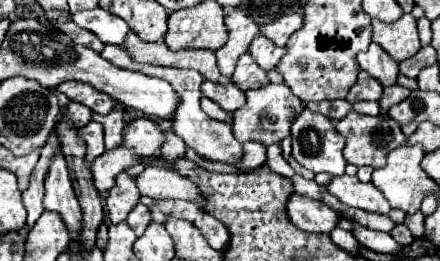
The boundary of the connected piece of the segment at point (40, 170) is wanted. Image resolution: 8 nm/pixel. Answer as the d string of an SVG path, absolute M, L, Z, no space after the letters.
M53 132L47 140L47 144L41 148L41 158L31 174L31 184L29 188L23 192L23 204L27 208L27 226L33 228L33 224L39 220L39 216L43 214L43 178L47 174L47 168L49 168L49 162L51 162L51 156L55 152L55 148L59 146L59 138L57 134Z

